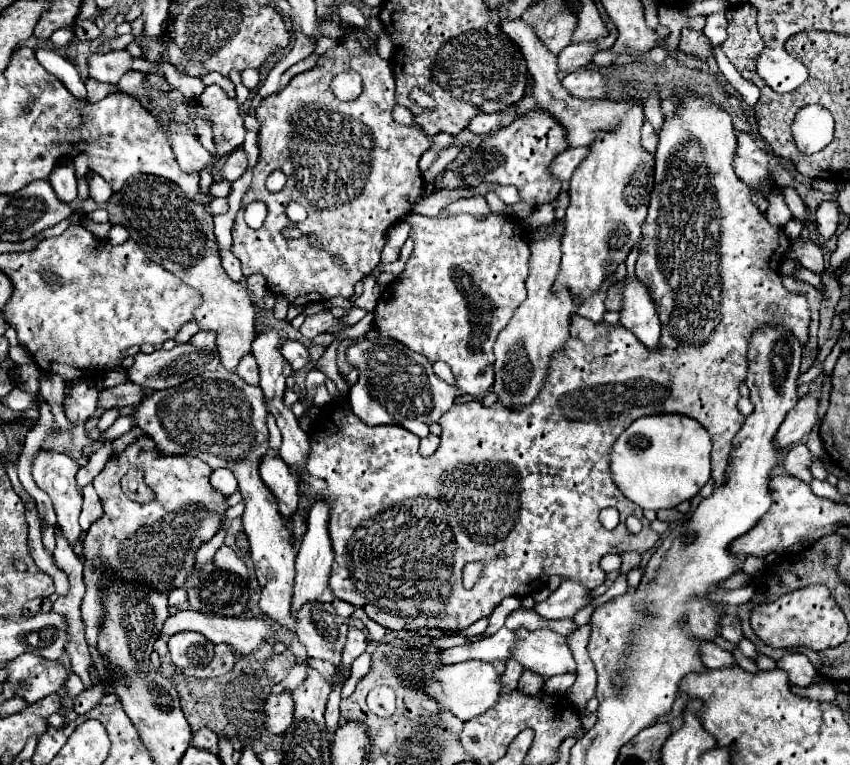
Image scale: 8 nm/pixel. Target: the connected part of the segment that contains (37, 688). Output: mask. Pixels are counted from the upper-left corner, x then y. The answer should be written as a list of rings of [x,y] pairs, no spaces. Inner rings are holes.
[[[33,653],[9,661],[7,669],[7,679],[11,681],[15,695],[25,697],[29,703],[57,693],[69,677],[69,671],[61,661],[47,661],[45,657],[35,657]]]

